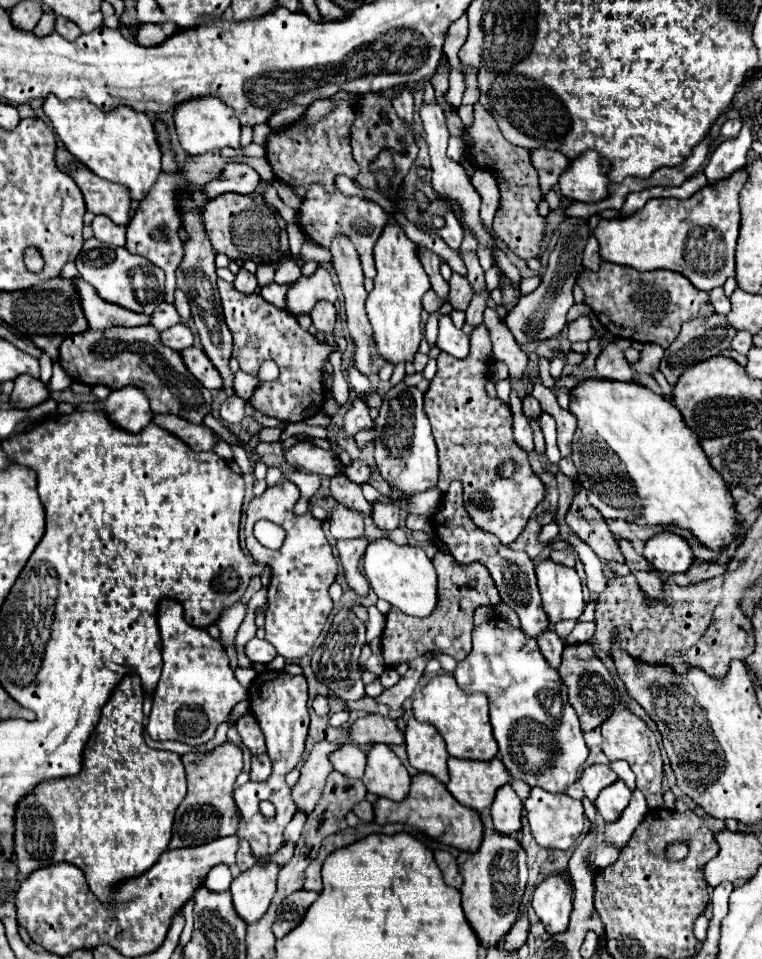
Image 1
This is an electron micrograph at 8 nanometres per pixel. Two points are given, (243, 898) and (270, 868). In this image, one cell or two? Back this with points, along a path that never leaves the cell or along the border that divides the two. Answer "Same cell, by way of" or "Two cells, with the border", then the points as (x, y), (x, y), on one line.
Same cell, by way of (254, 901)

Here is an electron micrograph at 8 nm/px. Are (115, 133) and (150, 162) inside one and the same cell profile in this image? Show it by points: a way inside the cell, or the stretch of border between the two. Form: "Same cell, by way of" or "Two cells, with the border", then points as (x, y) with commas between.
Same cell, by way of (146, 161)

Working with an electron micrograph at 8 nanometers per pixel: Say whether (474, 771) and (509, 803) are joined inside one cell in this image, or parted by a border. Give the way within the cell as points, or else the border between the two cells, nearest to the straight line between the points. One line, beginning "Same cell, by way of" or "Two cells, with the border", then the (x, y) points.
Two cells, with the border (490, 809), (491, 805), (493, 804), (496, 792), (499, 789), (502, 789), (506, 784), (511, 784)

